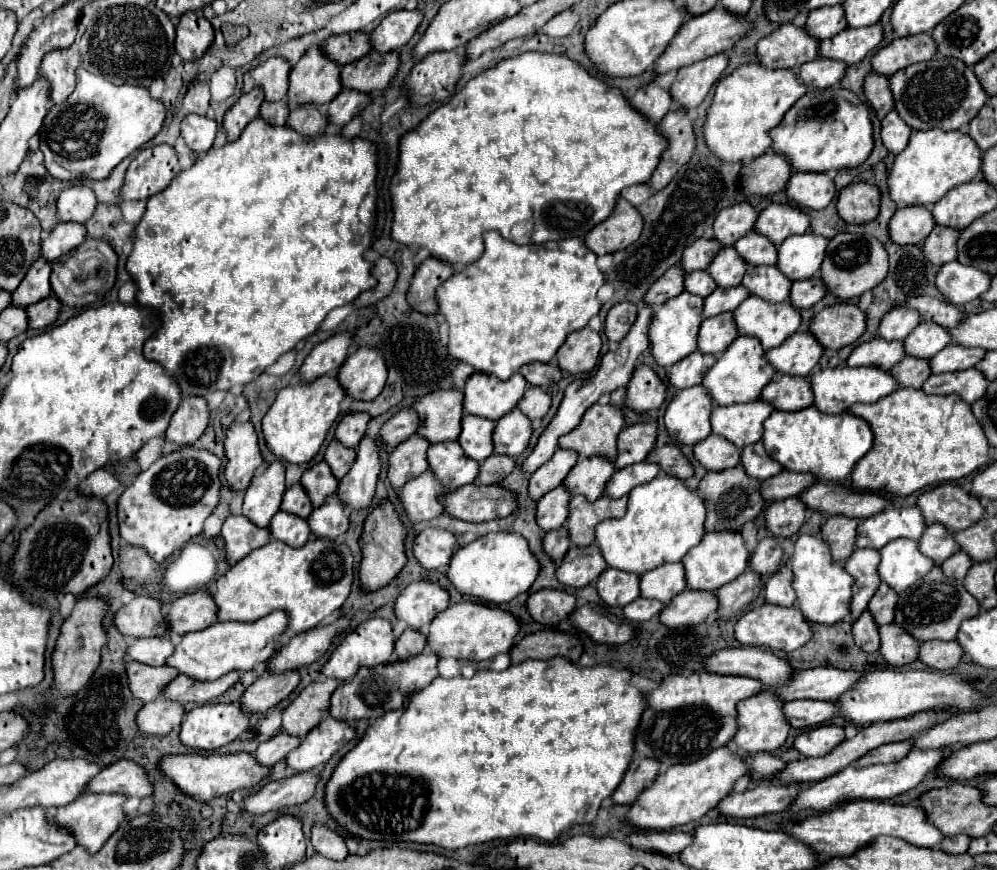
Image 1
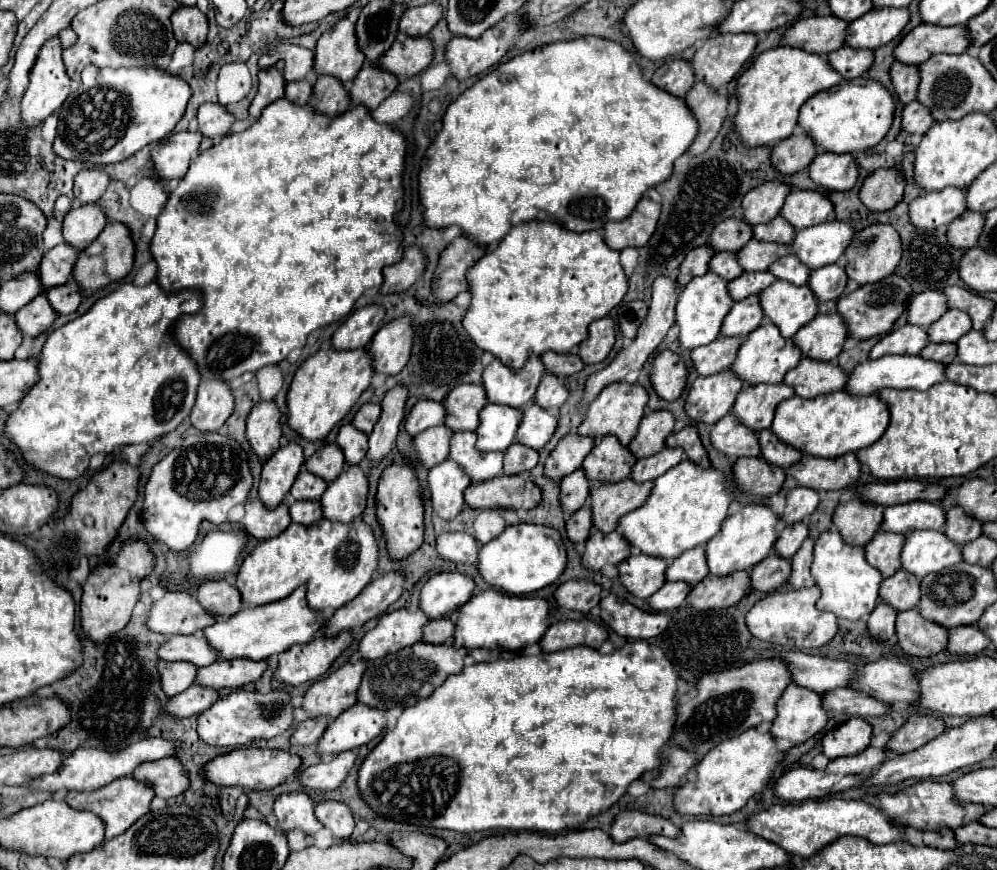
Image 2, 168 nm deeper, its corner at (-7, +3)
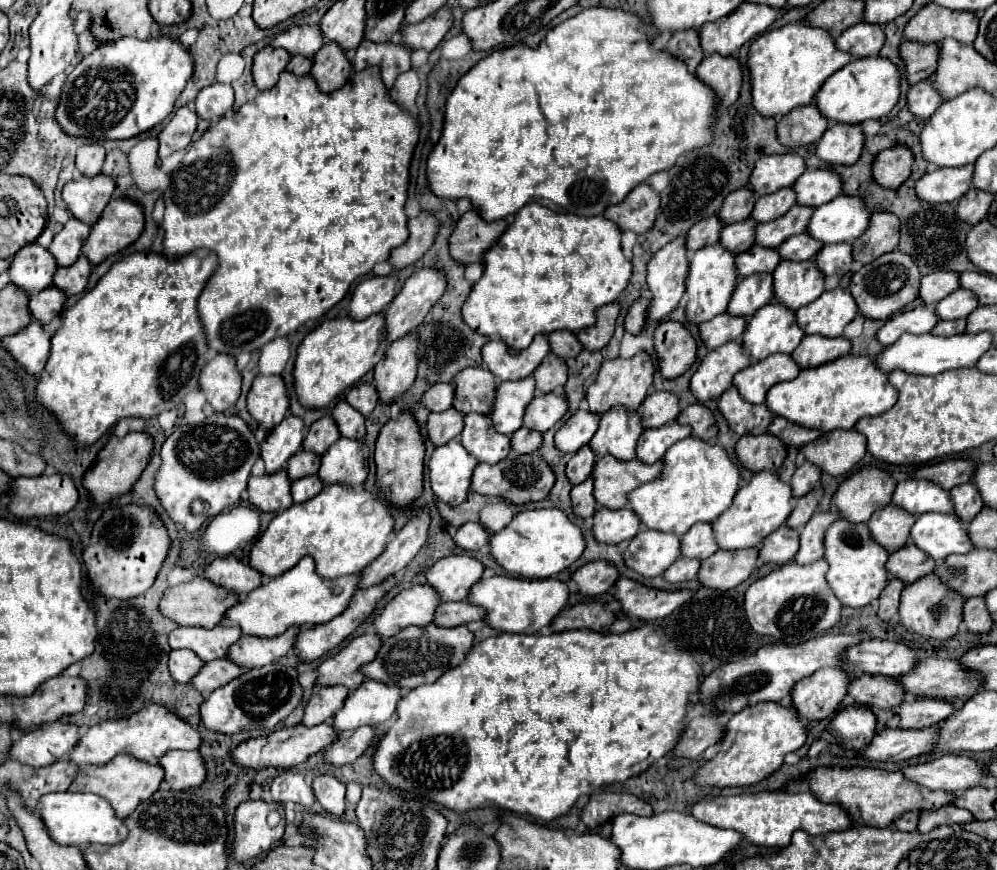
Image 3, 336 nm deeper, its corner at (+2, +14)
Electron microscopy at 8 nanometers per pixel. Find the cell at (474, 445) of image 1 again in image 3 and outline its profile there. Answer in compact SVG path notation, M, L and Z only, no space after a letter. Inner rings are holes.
M523 378L517 382L501 382L497 386L497 396L493 402L493 410L489 414L493 428L499 434L513 434L521 428L523 412L529 400L535 396L533 378Z

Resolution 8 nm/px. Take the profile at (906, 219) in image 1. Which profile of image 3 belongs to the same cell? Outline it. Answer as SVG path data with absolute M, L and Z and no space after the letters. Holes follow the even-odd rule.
M963 166L961 170L933 170L917 180L915 194L929 204L957 202L971 188L971 178L973 166Z

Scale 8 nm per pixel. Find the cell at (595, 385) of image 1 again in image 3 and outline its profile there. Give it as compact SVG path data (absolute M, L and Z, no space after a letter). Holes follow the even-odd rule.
M683 236L677 242L669 242L663 246L647 264L647 286L651 290L651 304L647 322L657 324L665 316L669 316L683 292L685 292L685 270L689 266L689 254L685 250Z

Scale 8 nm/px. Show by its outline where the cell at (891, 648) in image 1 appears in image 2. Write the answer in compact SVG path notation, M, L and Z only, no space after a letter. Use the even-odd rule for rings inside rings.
M918 607L898 613L896 635L898 645L908 655L916 657L936 655L948 645L948 629L934 625L934 621L924 621L924 617L918 613Z

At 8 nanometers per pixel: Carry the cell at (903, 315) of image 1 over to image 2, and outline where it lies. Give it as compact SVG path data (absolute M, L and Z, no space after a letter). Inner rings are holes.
M926 291L916 295L908 307L908 321L928 329L938 317L948 311L946 295L942 291Z

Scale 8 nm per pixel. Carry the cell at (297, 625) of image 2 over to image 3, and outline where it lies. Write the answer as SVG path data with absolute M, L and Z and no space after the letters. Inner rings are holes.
M305 556L297 566L281 574L279 578L267 580L247 596L241 596L239 602L225 612L225 620L231 620L235 626L239 626L245 636L259 638L279 636L291 626L319 626L329 622L329 618L341 614L341 610L345 610L355 592L353 586L357 586L357 574L335 580L323 580L313 570L313 558Z

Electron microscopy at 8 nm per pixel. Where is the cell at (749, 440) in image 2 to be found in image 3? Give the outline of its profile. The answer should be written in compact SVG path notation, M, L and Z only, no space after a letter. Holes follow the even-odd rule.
M729 388L717 402L719 412L723 414L723 418L727 420L729 428L737 434L737 436L745 436L745 434L763 434L765 426L769 426L769 422L773 420L773 414L769 414L767 406L753 406L745 400L739 398L735 388Z

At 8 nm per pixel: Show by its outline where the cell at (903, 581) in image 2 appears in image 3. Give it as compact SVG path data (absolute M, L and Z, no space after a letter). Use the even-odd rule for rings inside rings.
M903 546L901 550L893 552L885 564L887 572L899 580L903 580L905 584L913 584L915 580L927 576L933 570L935 562L931 558L925 558L925 554L921 554L921 550L917 550L915 546Z

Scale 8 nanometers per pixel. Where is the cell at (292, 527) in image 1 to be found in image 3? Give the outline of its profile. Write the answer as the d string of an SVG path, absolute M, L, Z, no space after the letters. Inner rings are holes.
M317 476L299 478L297 482L291 484L291 496L293 496L293 502L297 502L297 504L315 498L321 490L323 490L323 486L321 486L321 480Z

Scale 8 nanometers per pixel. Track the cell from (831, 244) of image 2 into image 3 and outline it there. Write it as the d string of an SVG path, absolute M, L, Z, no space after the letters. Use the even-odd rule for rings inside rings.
M839 194L833 202L815 208L805 232L821 244L851 244L865 232L869 216L869 210L859 198Z

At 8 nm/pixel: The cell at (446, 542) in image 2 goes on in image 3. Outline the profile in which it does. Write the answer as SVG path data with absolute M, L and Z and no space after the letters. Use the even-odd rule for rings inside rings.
M467 522L463 526L457 528L455 536L453 536L453 542L463 548L463 550L481 550L489 540L489 532L485 528L481 528L477 522Z

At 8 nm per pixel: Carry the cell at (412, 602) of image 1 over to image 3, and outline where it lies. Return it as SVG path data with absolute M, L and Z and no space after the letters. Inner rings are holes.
M447 556L427 570L427 584L439 592L441 602L463 600L469 588L481 578L483 566L479 560L463 556Z

